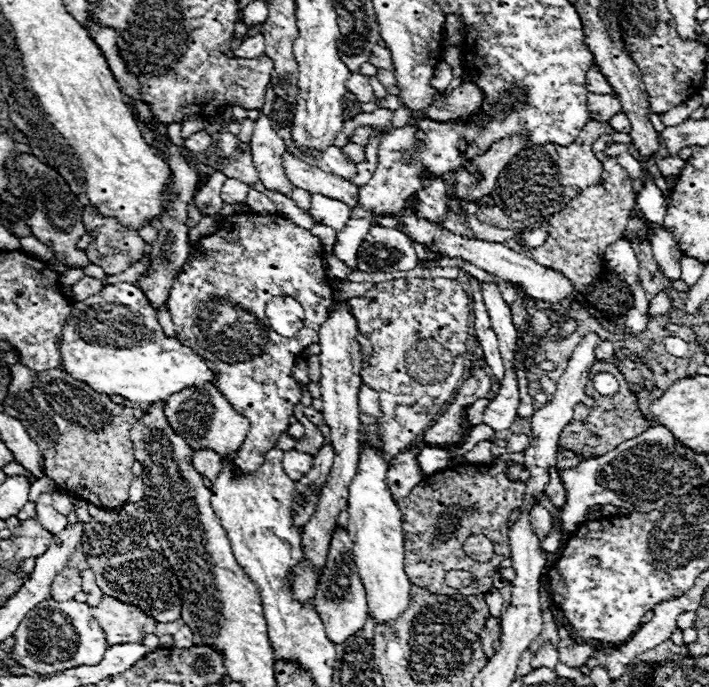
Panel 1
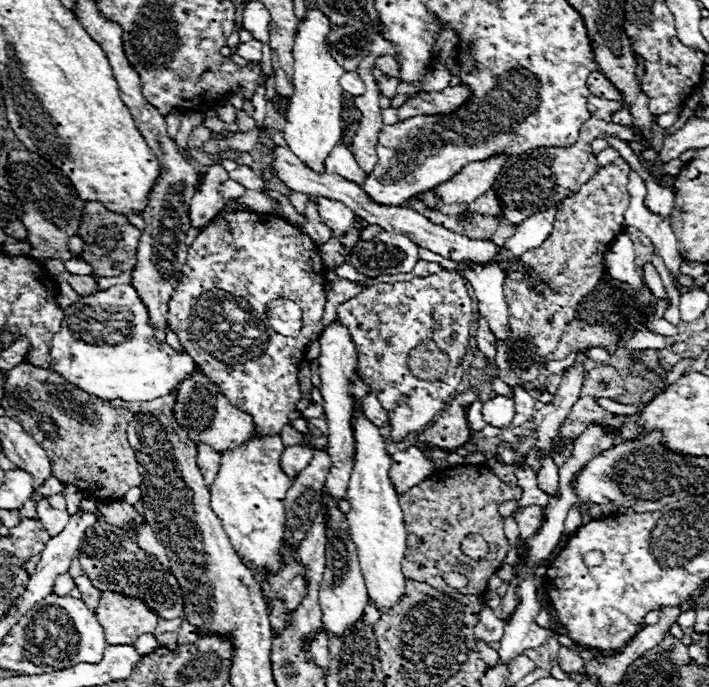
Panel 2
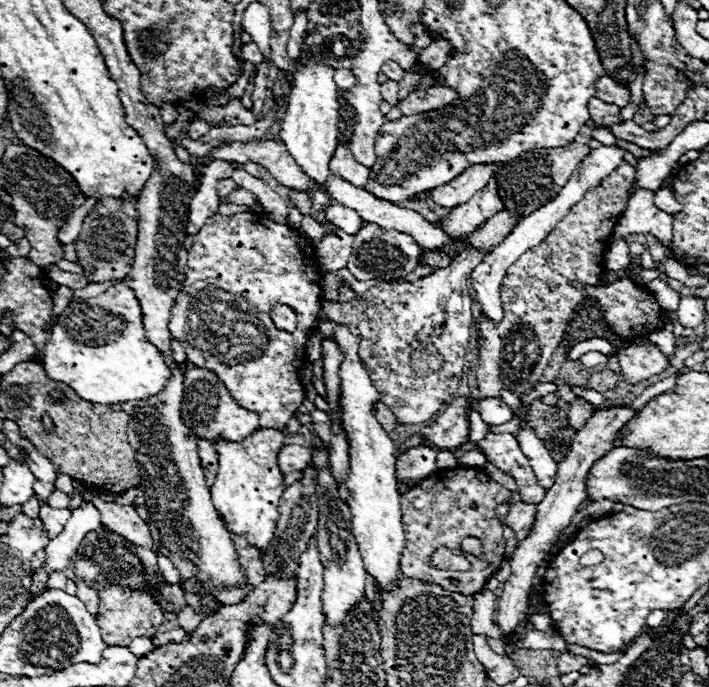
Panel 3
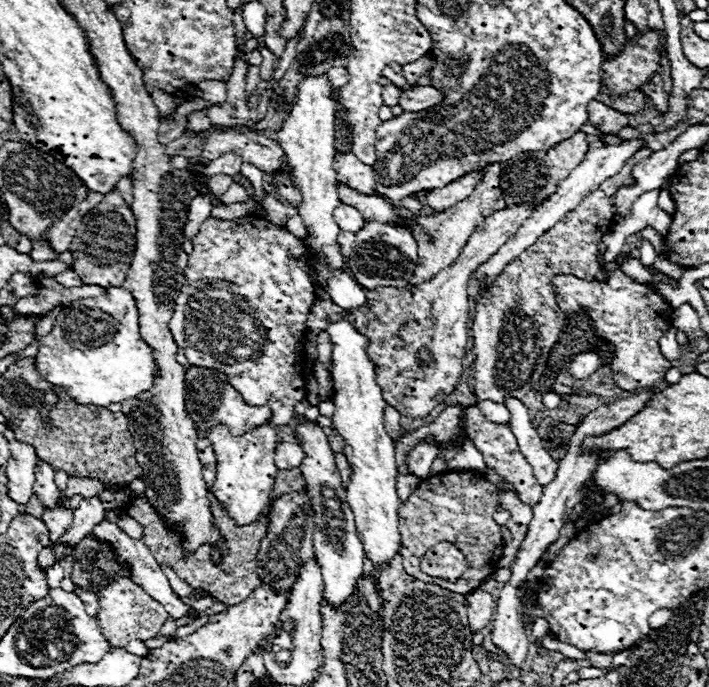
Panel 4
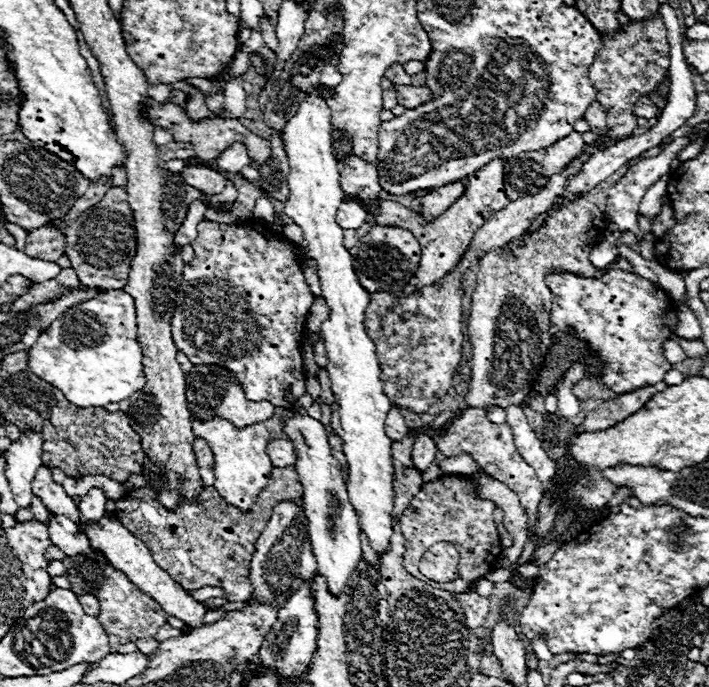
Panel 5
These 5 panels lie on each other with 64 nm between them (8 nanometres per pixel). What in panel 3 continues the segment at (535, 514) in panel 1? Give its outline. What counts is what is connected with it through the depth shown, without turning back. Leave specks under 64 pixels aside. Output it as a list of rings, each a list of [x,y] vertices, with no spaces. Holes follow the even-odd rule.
[[[516,502],[510,506],[510,528],[514,530],[516,542],[522,542],[532,524],[534,524],[534,514],[536,514],[536,506],[534,504],[524,504],[524,502]]]

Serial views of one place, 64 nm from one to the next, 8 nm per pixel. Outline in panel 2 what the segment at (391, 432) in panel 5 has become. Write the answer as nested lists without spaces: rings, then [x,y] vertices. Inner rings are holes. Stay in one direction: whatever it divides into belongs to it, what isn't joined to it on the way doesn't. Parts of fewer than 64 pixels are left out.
[[[368,394],[364,398],[364,412],[366,412],[366,418],[370,418],[378,428],[384,428],[388,426],[390,418],[388,418],[388,412],[382,408],[382,404],[378,402],[378,398],[374,394]]]

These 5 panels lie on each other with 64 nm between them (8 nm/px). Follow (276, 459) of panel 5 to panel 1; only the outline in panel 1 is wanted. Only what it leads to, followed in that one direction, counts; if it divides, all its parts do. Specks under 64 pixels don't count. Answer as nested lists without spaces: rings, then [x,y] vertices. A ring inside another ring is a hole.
[[[288,450],[284,452],[284,458],[282,458],[282,466],[286,470],[286,474],[296,482],[298,478],[302,478],[302,474],[306,474],[312,466],[312,456],[310,454],[304,454],[304,452],[298,452],[298,450]]]

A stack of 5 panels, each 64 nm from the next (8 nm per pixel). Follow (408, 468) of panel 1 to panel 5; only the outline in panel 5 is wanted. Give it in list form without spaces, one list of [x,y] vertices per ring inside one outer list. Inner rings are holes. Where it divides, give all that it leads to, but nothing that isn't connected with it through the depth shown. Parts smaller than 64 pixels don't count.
[[[414,428],[412,432],[416,436],[414,438],[414,448],[412,448],[412,462],[420,472],[424,472],[434,462],[438,450],[436,450],[436,444],[434,444],[434,440],[428,432],[424,432],[420,428]]]

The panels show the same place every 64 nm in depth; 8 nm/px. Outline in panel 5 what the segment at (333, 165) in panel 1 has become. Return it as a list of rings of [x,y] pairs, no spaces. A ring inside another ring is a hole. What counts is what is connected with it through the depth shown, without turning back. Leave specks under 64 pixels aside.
[[[348,156],[338,162],[338,172],[340,186],[346,196],[358,196],[362,200],[380,198],[382,186],[374,162],[364,162],[358,156]]]

